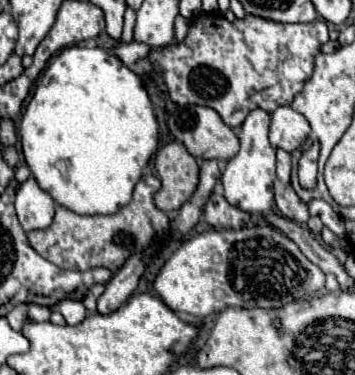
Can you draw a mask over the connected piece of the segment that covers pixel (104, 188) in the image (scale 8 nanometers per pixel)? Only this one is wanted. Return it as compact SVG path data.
M66 47L62 49L58 55L54 55L48 65L44 67L44 71L40 73L38 81L36 81L36 89L34 89L34 95L22 115L22 121L20 121L20 141L22 141L22 153L24 153L24 159L26 159L26 165L30 167L32 175L36 177L36 181L42 185L42 189L46 189L52 199L78 213L78 215L112 215L116 213L118 209L122 209L130 197L132 197L132 189L134 185L138 183L138 179L142 177L142 169L148 165L150 157L154 155L156 147L158 147L159 141L158 133L158 121L154 115L152 103L150 103L150 97L146 93L146 85L144 81L132 73L116 55L110 55L106 53L104 49L100 47Z

